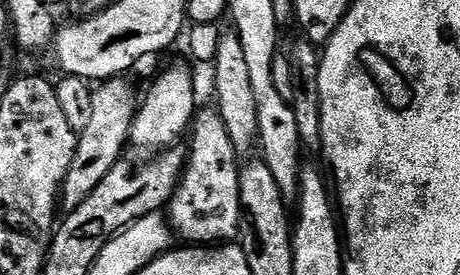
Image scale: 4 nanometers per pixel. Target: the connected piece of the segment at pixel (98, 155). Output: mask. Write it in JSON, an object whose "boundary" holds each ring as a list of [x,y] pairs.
{"boundary":[[[127,78],[104,80],[92,91],[93,118],[89,118],[85,130],[78,133],[73,164],[69,166],[67,177],[61,189],[61,204],[67,212],[77,210],[97,186],[113,170],[113,166],[124,159],[124,148],[131,137],[131,124],[135,121],[137,111],[137,96],[135,100],[135,88],[127,81]]]}

